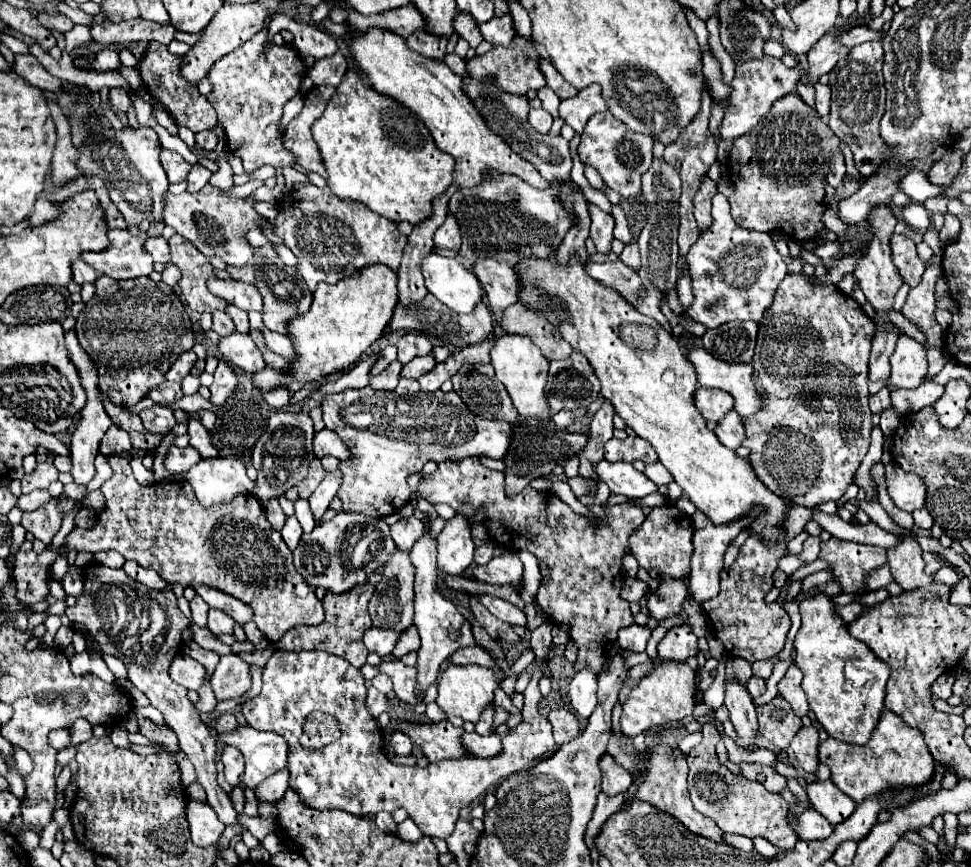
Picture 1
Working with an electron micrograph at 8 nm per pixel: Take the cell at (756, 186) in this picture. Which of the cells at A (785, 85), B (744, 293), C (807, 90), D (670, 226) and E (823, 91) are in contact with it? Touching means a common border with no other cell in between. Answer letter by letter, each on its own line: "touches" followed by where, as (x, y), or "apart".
A: touches (764, 116)
B: touches (740, 224)
C: touches (803, 101)
D: apart
E: touches (820, 116)

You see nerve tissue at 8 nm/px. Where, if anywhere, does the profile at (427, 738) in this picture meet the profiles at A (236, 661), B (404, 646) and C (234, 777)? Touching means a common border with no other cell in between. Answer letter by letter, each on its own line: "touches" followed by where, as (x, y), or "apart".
A: apart
B: apart
C: apart

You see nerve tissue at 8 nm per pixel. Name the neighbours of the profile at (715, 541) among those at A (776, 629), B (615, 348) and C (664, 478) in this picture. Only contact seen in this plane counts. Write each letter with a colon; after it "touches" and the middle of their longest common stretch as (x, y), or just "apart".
A: touches (718, 587)
B: touches (736, 518)
C: apart

